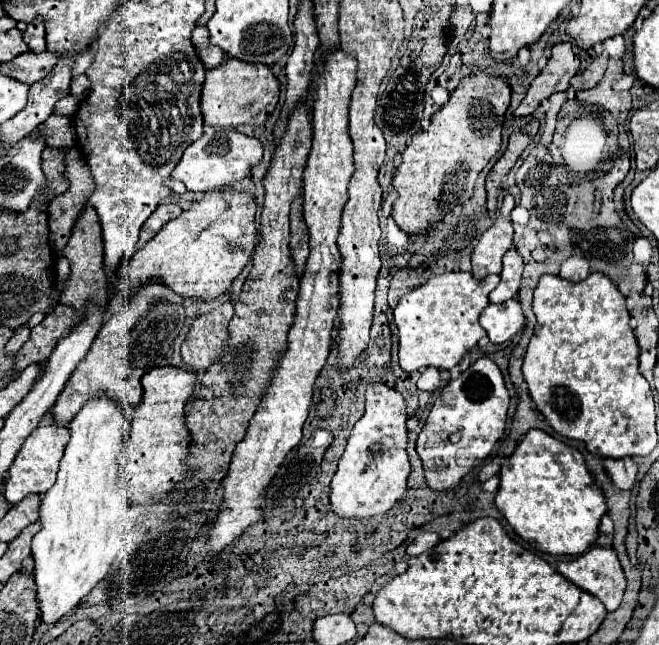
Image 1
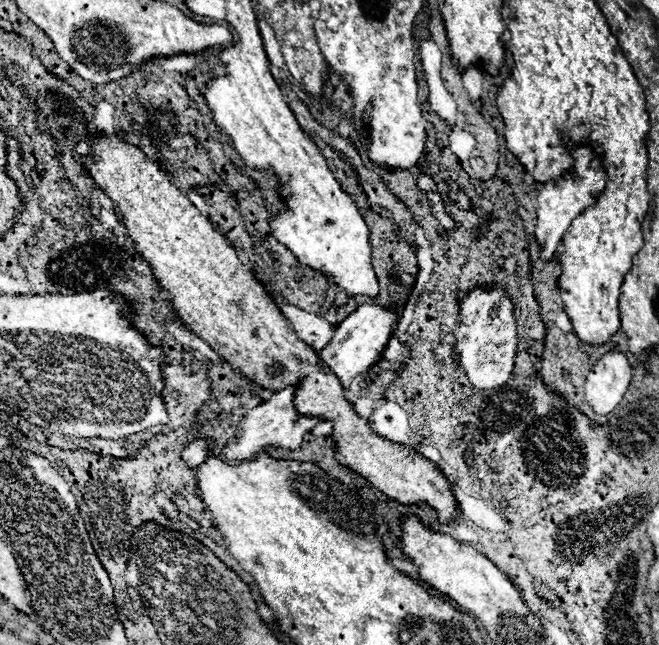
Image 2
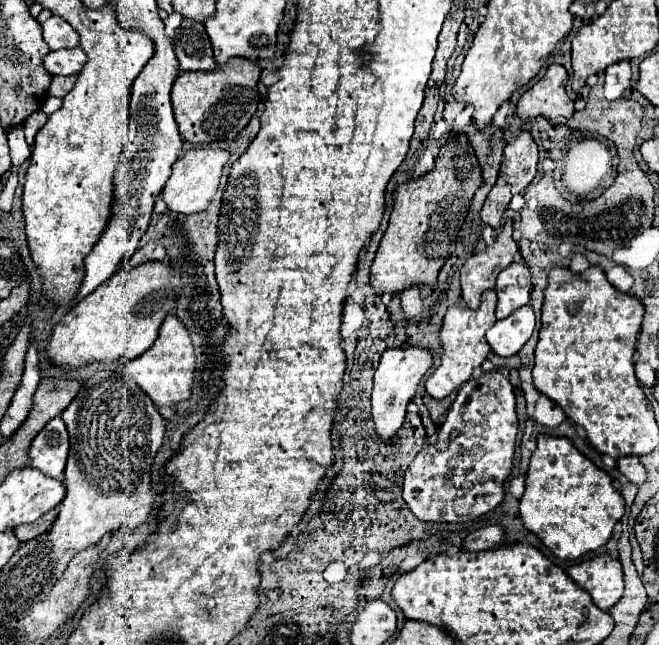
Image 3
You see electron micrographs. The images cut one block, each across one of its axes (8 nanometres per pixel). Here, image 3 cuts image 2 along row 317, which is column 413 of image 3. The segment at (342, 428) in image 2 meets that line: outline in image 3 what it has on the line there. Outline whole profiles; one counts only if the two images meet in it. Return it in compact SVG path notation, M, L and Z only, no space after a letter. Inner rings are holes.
M456 134L440 148L434 170L396 188L390 224L370 272L370 284L376 294L396 294L412 284L436 284L440 268L454 252L456 234L468 214L470 200L482 182L482 168L468 136Z

